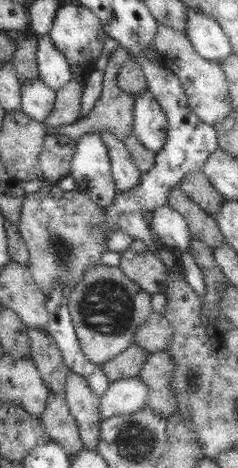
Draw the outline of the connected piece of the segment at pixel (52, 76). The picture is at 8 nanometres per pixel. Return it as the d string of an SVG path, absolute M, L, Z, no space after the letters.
M48 35L38 37L36 60L38 77L47 87L59 91L71 81L71 67Z

